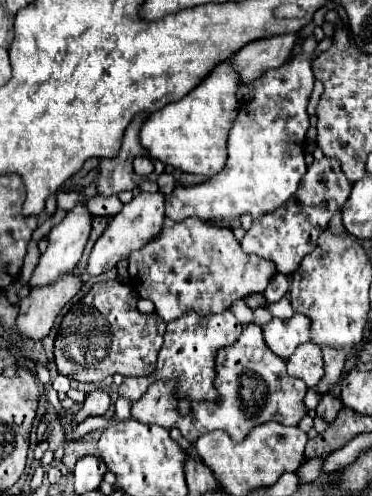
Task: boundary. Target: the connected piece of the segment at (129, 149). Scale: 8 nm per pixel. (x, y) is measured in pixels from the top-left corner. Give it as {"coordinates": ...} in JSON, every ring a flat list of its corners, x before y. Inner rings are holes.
{"coordinates":[[135,116,125,130,119,154,115,158,99,160,99,172,97,172,99,194,121,194,123,190,133,190,139,186,141,178,133,172,133,160,143,154,143,148,139,146,141,124,143,118]]}

